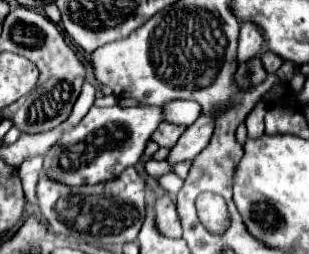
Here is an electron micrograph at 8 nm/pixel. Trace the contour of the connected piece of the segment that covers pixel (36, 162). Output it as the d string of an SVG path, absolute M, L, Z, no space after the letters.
M43 156L27 158L25 164L19 166L19 176L23 182L23 190L29 192L29 202L37 202L37 182L43 172Z

